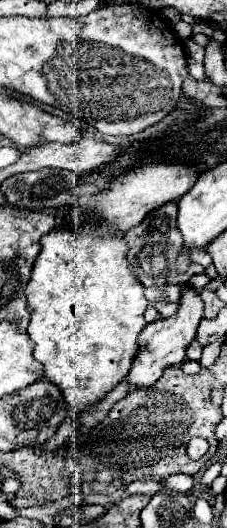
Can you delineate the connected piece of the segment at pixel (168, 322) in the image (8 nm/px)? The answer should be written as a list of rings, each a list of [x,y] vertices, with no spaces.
[[[183,285],[177,313],[167,319],[157,319],[153,323],[145,325],[145,329],[139,335],[139,345],[141,345],[139,355],[135,357],[133,367],[127,375],[127,379],[133,383],[133,387],[149,387],[163,375],[163,369],[185,361],[185,351],[187,351],[189,343],[195,339],[195,331],[199,327],[199,321],[203,319],[203,305],[205,303],[199,297],[199,293],[193,287]]]

